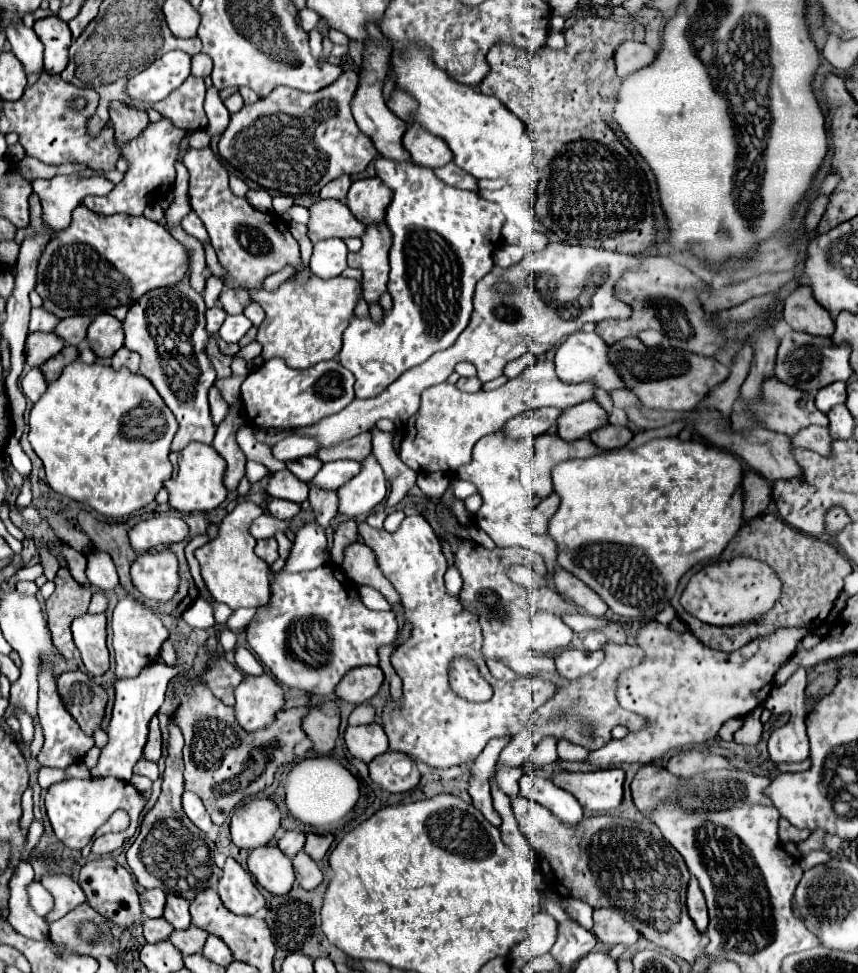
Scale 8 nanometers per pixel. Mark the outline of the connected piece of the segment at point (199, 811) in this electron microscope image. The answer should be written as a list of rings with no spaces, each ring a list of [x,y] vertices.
[[[186,791],[184,797],[182,797],[182,805],[184,805],[184,811],[186,811],[186,815],[190,817],[190,821],[192,821],[198,829],[202,829],[212,841],[216,841],[216,837],[218,837],[218,827],[210,821],[210,815],[206,813],[206,809],[204,809],[204,805],[202,805],[202,799],[200,799],[198,795]]]

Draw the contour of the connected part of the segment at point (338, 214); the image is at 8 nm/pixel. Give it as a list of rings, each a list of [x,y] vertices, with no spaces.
[[[316,201],[310,205],[310,223],[308,223],[308,237],[312,243],[330,239],[330,237],[362,237],[366,225],[360,223],[346,203],[342,201]]]

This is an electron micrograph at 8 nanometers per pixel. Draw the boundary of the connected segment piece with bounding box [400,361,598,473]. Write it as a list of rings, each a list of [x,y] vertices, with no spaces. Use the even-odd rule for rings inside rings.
[[[536,361],[524,369],[514,379],[508,379],[502,387],[494,391],[464,393],[450,383],[440,383],[428,387],[422,393],[422,403],[418,413],[408,421],[408,433],[402,439],[400,459],[420,473],[440,471],[450,473],[472,461],[472,447],[478,439],[504,427],[506,421],[538,407],[572,407],[594,399],[598,385],[594,381],[584,381],[578,385],[566,385],[558,381],[552,361]]]

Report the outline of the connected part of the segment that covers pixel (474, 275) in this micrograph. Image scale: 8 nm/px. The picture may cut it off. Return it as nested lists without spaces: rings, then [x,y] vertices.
[[[378,157],[374,165],[376,175],[394,191],[386,215],[386,225],[392,231],[392,269],[388,291],[392,295],[394,307],[384,313],[382,325],[372,319],[358,319],[352,315],[350,325],[344,331],[344,347],[338,359],[356,377],[356,397],[380,395],[404,371],[424,363],[436,351],[448,349],[458,339],[470,321],[474,287],[494,267],[492,253],[496,249],[496,241],[500,243],[502,239],[500,229],[504,225],[504,213],[500,205],[486,201],[474,191],[460,191],[446,185],[428,167],[420,167],[412,161],[392,161],[386,157]]]

